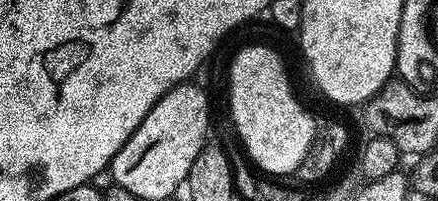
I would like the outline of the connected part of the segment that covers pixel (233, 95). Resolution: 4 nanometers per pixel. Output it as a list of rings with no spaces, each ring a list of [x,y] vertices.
[[[256,43],[253,47],[244,47],[232,59],[232,68],[228,71],[228,103],[232,106],[232,123],[244,142],[247,158],[261,172],[272,177],[288,177],[302,165],[306,149],[314,141],[318,123],[300,104],[292,83],[288,80],[288,71],[280,60],[280,55],[272,47],[263,47]]]

